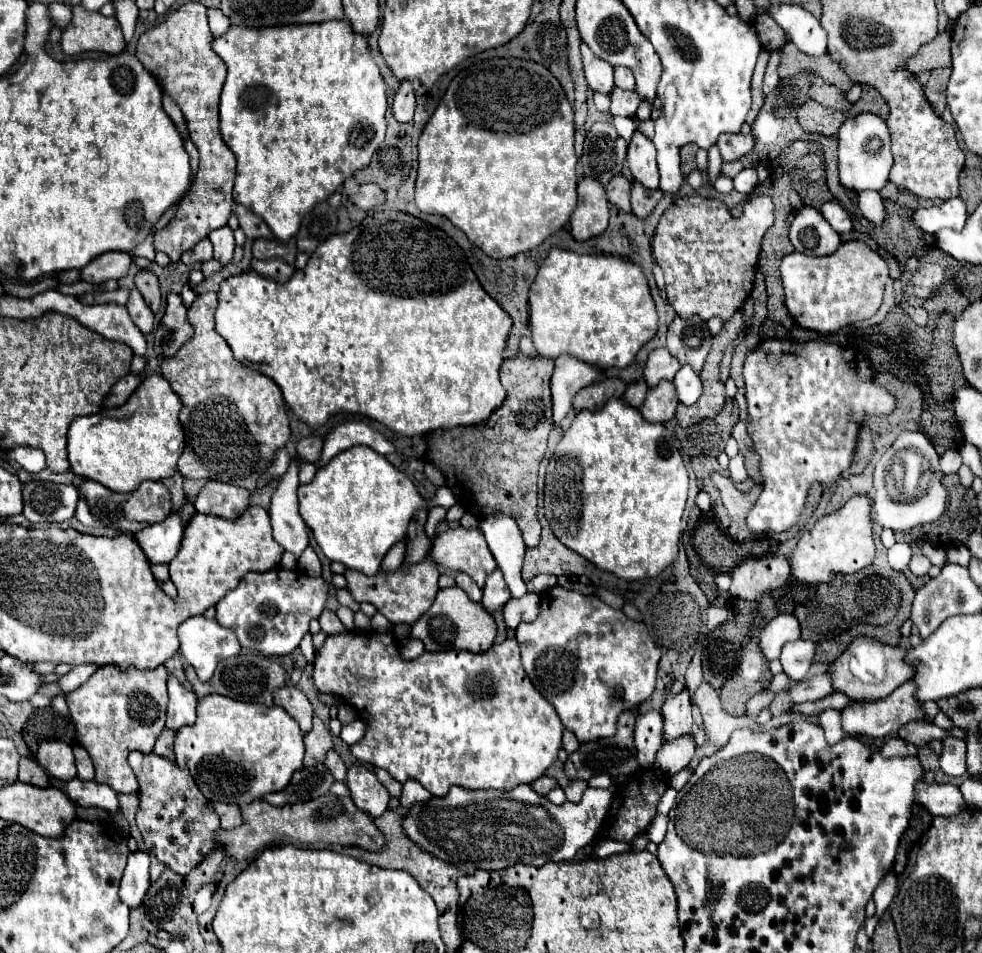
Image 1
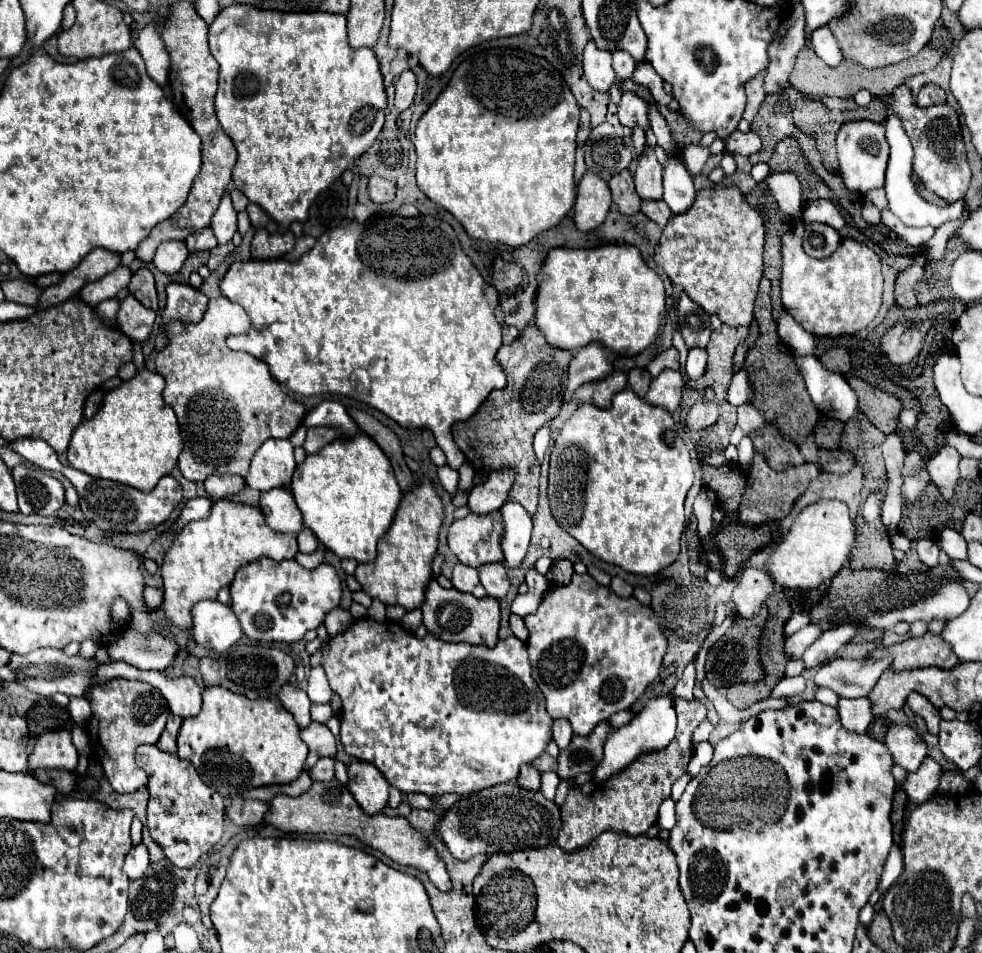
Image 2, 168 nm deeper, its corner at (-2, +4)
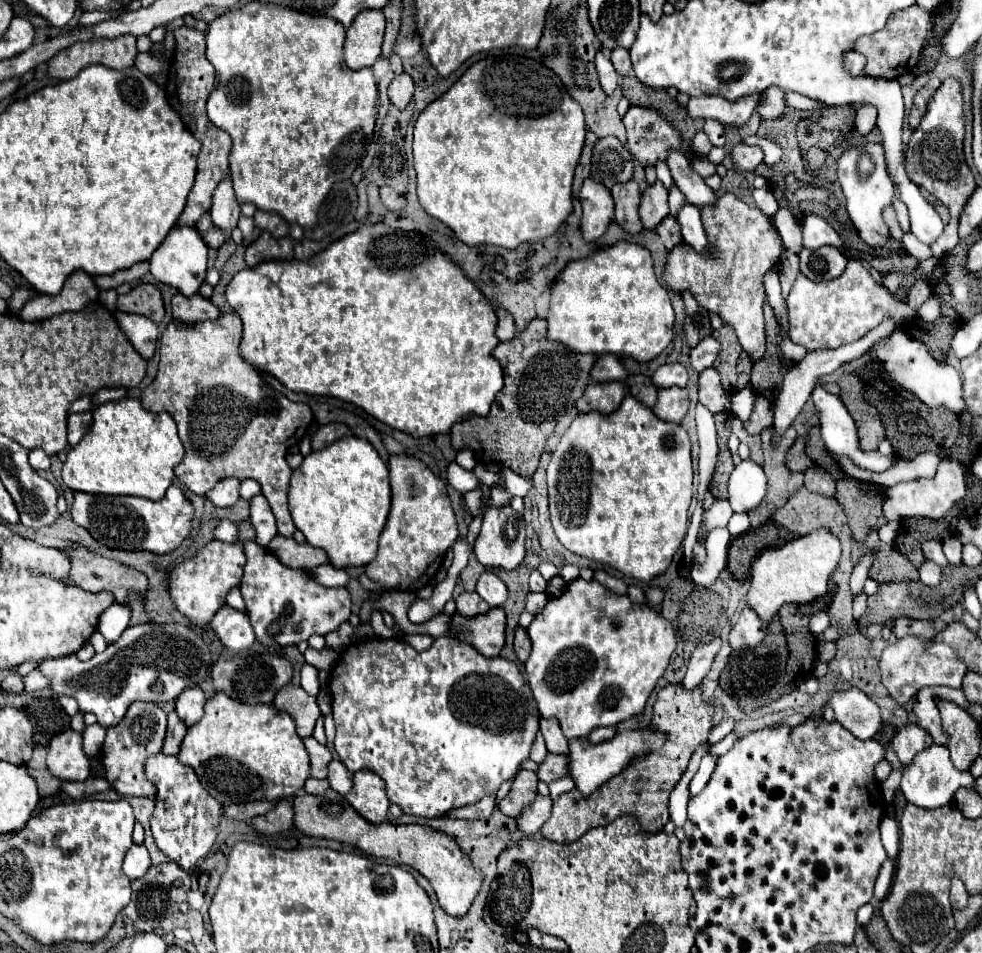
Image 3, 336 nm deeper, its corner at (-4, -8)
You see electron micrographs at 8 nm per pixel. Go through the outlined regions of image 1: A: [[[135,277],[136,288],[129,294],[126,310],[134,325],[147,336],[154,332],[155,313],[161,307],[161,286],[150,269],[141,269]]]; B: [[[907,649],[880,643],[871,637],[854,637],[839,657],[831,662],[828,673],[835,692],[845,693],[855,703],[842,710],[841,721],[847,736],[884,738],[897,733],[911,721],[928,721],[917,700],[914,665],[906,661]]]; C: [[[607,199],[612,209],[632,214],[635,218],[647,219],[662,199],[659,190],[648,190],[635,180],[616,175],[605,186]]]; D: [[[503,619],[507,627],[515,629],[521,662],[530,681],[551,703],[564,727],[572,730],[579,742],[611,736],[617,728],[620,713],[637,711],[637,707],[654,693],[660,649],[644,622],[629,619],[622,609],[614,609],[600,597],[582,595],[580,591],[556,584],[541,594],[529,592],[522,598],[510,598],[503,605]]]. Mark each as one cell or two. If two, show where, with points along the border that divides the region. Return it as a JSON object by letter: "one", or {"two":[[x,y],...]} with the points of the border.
{"A":{"two":[[135,288],[143,301],[154,313]]},"B":{"two":[[912,680],[906,680],[890,694],[882,698],[855,702]]},"C":{"two":[[633,180],[630,190],[631,213]]},"D":{"two":[[541,594],[538,615],[531,621],[523,621],[515,630]]}}

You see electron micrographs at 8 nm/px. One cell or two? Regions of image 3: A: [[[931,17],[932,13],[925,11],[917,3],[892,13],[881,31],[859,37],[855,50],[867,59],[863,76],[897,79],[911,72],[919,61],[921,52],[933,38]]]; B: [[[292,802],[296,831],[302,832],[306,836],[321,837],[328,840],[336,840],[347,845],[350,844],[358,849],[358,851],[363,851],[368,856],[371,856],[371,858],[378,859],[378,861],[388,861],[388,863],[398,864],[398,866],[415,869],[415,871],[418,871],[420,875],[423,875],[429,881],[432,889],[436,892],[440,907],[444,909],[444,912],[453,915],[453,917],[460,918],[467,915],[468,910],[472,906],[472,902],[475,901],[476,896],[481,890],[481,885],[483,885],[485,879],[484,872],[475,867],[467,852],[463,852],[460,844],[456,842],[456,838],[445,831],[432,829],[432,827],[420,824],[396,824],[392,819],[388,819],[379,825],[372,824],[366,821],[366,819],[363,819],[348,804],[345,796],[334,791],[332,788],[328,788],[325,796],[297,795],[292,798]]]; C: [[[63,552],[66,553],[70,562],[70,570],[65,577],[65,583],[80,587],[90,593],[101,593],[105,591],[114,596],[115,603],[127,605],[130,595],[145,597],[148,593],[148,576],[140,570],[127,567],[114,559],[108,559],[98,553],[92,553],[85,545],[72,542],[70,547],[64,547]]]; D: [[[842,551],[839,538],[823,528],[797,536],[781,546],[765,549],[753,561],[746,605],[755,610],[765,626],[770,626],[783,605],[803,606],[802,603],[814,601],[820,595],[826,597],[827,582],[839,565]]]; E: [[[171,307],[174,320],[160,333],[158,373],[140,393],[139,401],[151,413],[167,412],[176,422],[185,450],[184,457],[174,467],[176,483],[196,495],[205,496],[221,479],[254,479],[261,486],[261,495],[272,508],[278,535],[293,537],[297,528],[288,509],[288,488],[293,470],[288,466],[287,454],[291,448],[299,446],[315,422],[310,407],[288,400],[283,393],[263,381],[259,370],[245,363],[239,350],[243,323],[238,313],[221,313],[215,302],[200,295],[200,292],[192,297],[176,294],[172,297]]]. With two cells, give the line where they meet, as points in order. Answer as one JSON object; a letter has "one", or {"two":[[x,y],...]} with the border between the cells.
{"A":"one","B":"one","C":"one","D":"one","E":{"two":[[221,314],[214,320],[208,319],[190,323],[174,320]]}}

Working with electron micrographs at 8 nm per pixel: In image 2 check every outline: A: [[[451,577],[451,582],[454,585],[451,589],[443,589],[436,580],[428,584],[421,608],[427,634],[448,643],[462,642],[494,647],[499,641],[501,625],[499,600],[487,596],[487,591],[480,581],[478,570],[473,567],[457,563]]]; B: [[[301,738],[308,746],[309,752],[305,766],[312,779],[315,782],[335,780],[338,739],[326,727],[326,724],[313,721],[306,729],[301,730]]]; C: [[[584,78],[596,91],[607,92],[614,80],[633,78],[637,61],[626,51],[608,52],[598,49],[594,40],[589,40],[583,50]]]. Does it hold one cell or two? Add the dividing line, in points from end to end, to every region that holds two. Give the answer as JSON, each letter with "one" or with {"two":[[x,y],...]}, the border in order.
{"A":{"two":[[453,587],[479,598],[486,596]]},"B":{"two":[[334,757],[324,755],[311,767],[306,768]]},"C":{"two":[[611,52],[612,67],[617,79]]}}

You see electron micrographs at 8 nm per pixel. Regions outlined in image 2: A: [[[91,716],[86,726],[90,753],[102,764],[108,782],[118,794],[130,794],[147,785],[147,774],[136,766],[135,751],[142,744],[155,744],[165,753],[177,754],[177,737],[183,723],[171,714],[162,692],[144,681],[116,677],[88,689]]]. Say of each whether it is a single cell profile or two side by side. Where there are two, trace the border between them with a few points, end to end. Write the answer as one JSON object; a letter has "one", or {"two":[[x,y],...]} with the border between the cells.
{"A":{"two":[[171,714],[166,719],[163,731],[154,743]]}}

